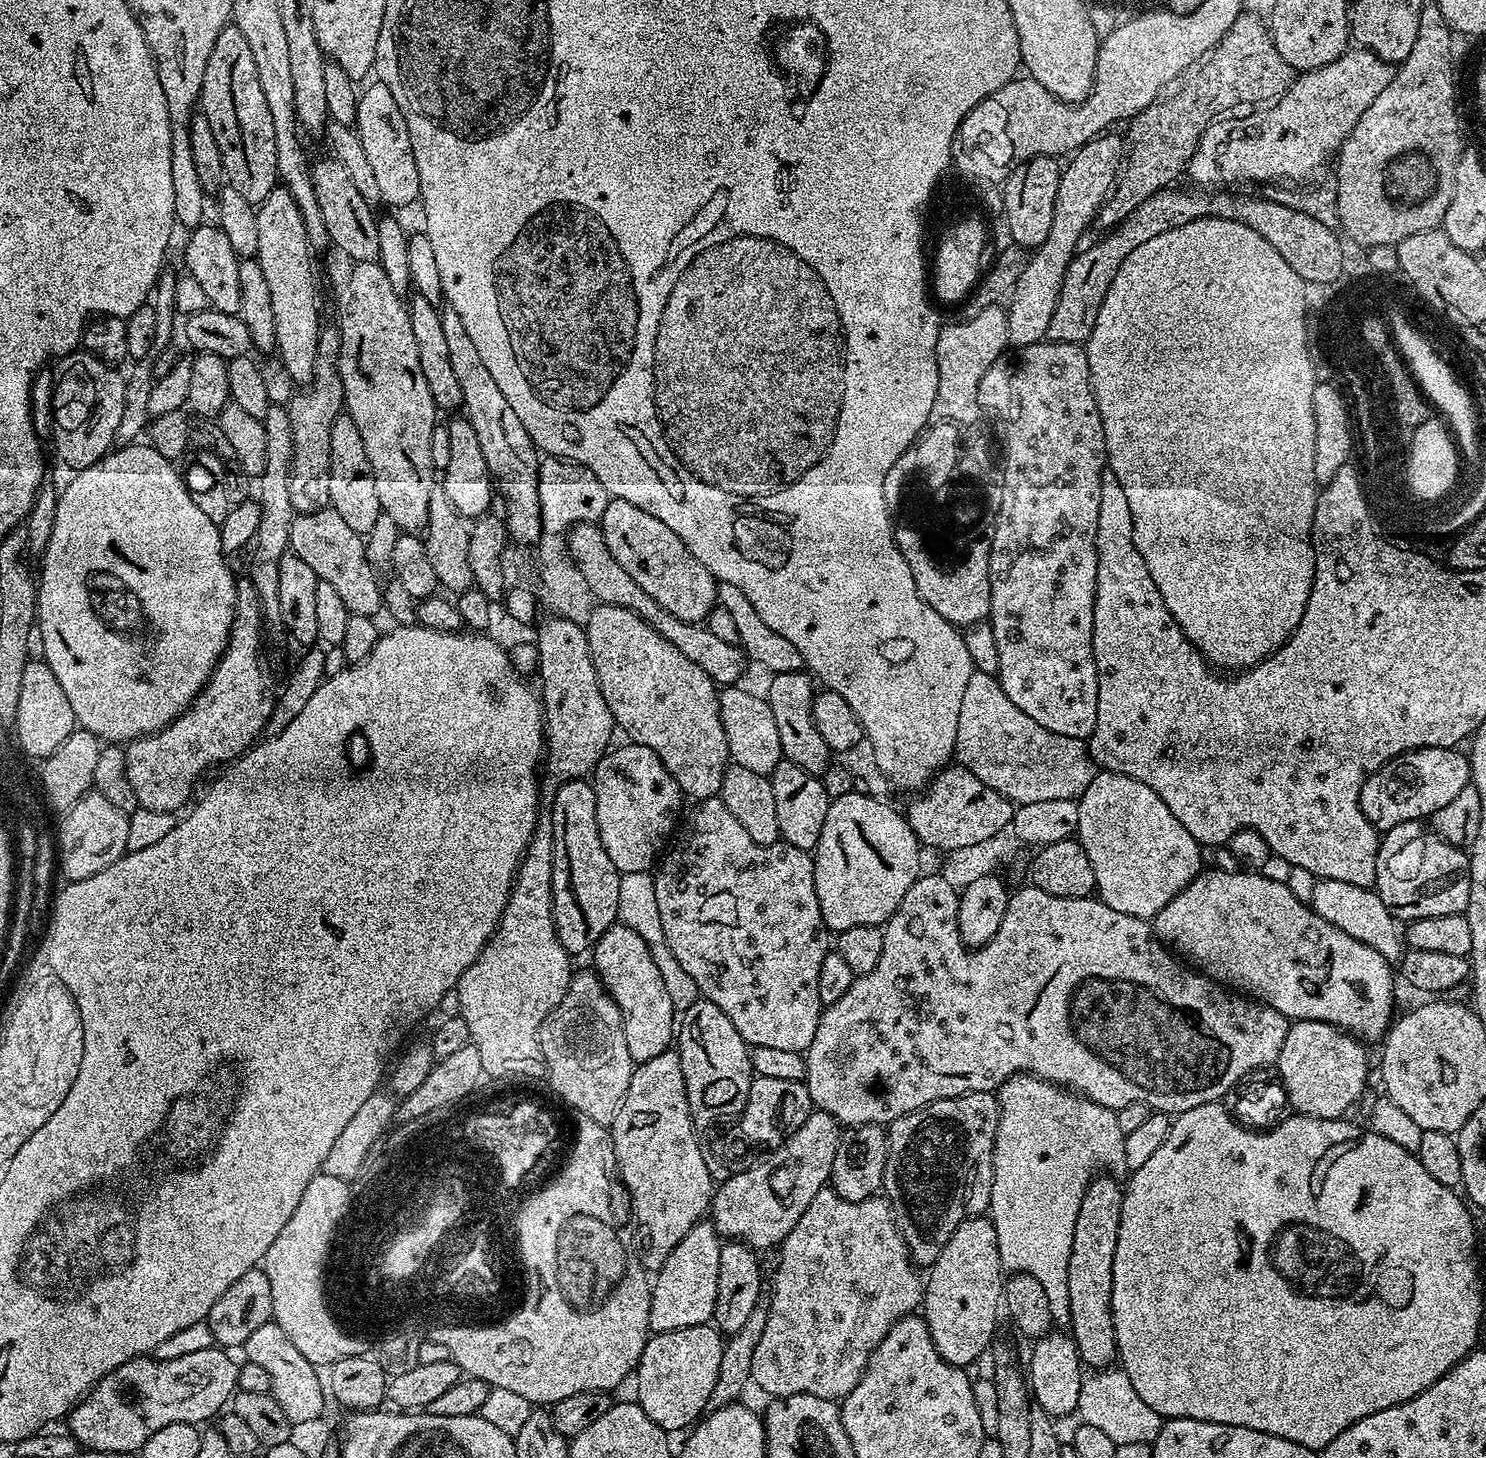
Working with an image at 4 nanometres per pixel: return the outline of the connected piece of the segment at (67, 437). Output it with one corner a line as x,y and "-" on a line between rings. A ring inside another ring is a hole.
77,350
59,357
55,361
54,383
52,385
52,431
50,441
56,447
56,456
71,470
89,468
97,464
103,456
113,451
116,443
116,431
118,421
122,418
122,406
124,405
125,377
120,376
115,367
106,361
91,356
89,352

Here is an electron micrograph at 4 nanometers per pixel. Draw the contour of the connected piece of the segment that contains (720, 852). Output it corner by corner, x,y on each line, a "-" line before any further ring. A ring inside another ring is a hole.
711,796
708,800
699,801
695,807
692,817
684,824
684,833
681,834
680,841
673,846
672,853
668,857
665,855
659,861
654,872
656,877
654,895
658,902
658,918
662,918
662,934
666,934
666,946
670,946
670,951
674,954
674,958
678,958
682,970
686,970
686,974
694,978
701,997
714,1002
714,1006
718,1006
718,1010
722,1010
722,1014
726,1014
726,1018
734,1022
734,1030
742,1034
742,1038
749,1046
752,1048
771,1046
777,1050
807,1053
810,1042
814,1042
814,1030
818,1030
822,1011
818,998
818,970
822,970
822,958
826,958
830,950
830,933
828,927
824,925
822,910
818,906
818,894
814,890
812,856
798,850
798,846
790,846
783,842
774,844
754,842
754,838
746,834
742,822
738,822
738,818
734,818
734,814
726,810
719,796

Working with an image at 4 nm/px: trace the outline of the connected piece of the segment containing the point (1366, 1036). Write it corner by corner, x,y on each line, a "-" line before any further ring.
1212,868
1209,872
1208,869
1201,871
1200,875
1192,879
1173,900
1166,902
1166,906
1162,906
1160,913
1154,917
1154,931
1161,944
1171,949
1173,953
1179,954
1189,965
1195,966
1209,980
1223,984
1229,990
1247,994
1249,997
1269,1004
1274,1010
1278,1010
1278,1014
1287,1016
1289,1021
1317,1020
1333,1024
1334,1027
1342,1029
1361,1041
1369,1042
1368,1040
1376,1039
1379,1041
1387,1033
1394,1020
1392,1007
1396,1004
1396,984
1392,981
1393,965
1378,950
1371,948
1366,942
1360,942
1358,938
1352,938
1350,934
1344,933
1337,926
1331,925
1325,918
1312,911
1309,905
1299,901
1288,889
1283,879
1271,880
1268,876
1259,876
1261,873
1256,870
1242,871
1244,872
1227,872
1224,868

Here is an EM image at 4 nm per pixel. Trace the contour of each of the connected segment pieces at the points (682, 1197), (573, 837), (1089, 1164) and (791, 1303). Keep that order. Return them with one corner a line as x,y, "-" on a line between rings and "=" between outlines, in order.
679,1051
663,1052
658,1054
658,1058
650,1058
633,1067
630,1086
610,1131
619,1179
625,1180
632,1187
633,1194
640,1196
636,1200
636,1216
640,1219
640,1232
644,1235
639,1248
640,1265
655,1274
666,1262
674,1246
678,1246
678,1242
690,1234
693,1226
705,1219
714,1195
714,1181
708,1169
706,1152
700,1149
696,1141
698,1132
692,1123
692,1111
686,1098
686,1082
682,1078
=
587,779
571,780
561,784
550,797
552,809
552,829
554,830
554,878
552,879
552,913
556,923
556,933
562,946
570,954
591,953
592,949
606,934
611,924
617,923
618,882
621,874
616,871
610,855
599,838
598,819
595,813
595,790
=
1017,1074
1012,1076
998,1089
1000,1101
1000,1125
996,1131
996,1145
992,1155
992,1203
990,1205
990,1219
998,1234
998,1254
1005,1273
1025,1272
1030,1274
1042,1285
1046,1298
1050,1301
1050,1314
1053,1321
1060,1326
1071,1325
1070,1318
1070,1286
1068,1285
1068,1267
1070,1266
1070,1250
1074,1246
1074,1222
1078,1218
1078,1206
1082,1206
1082,1194
1086,1194
1088,1184
1097,1174
1120,1174
1125,1171
1124,1166
1124,1134
1118,1130
1118,1118
1115,1111
1103,1108
1102,1105
1088,1100
1061,1085
1051,1084
1049,1080
1039,1080
1036,1076
=
826,1186
814,1194
814,1199
810,1201
810,1206
806,1206
806,1214
798,1218
794,1230
786,1234
784,1243
779,1245
780,1261
776,1264
776,1273
772,1276
772,1296
768,1300
768,1318
766,1320
766,1330
762,1330
762,1338
758,1338
758,1347
754,1350
754,1366
752,1367
753,1385
757,1384
768,1398
779,1398
790,1394
814,1394
814,1398
826,1398
827,1400
843,1401
845,1396
858,1386
858,1378
866,1370
870,1362
870,1354
886,1338
890,1326
901,1316
915,1313
921,1307
924,1299
924,1284
922,1276
919,1276
917,1265
912,1263
912,1258
908,1254
908,1248
904,1245
904,1239
896,1221
893,1217
891,1207
884,1198
873,1198
862,1202
850,1202
846,1198
838,1195
831,1186

